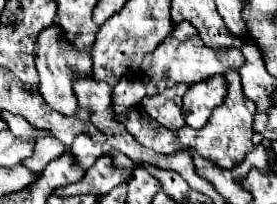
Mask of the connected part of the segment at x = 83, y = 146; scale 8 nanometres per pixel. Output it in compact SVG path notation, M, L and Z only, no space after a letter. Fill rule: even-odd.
M76 135L70 153L74 155L74 163L88 171L88 167L94 165L94 161L102 155L102 149L96 149L96 143L90 139L90 135Z

